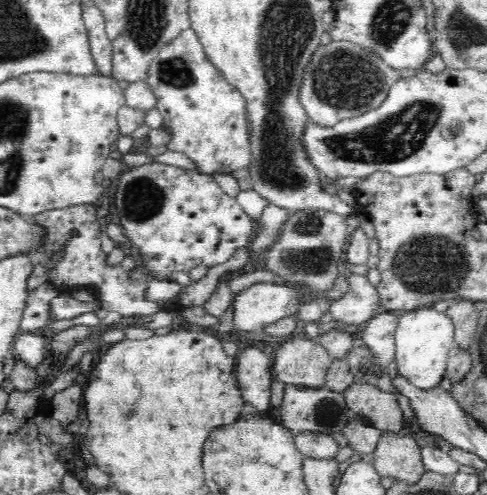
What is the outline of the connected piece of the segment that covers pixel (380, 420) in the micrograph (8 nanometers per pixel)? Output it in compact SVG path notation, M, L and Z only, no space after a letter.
M352 381L339 393L350 411L368 418L382 432L398 432L402 428L402 411L394 392L384 392L376 385Z

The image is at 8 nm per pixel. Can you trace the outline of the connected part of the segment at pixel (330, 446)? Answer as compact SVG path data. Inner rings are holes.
M298 431L293 434L293 443L303 457L309 458L334 458L339 448L334 434L320 431Z

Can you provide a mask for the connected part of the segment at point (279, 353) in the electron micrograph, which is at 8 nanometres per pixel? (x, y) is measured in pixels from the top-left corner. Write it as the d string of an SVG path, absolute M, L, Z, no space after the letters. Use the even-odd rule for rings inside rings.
M296 337L275 347L271 371L274 379L282 383L304 385L308 388L322 387L324 375L333 359L330 351L320 342L315 344L310 339Z

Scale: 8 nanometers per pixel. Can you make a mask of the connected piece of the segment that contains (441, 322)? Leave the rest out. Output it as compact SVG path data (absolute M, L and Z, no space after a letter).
M434 306L416 307L399 312L399 321L394 329L394 357L397 372L420 387L438 385L445 372L447 352L455 343L454 323L448 313Z

